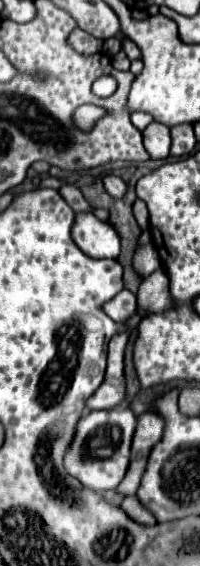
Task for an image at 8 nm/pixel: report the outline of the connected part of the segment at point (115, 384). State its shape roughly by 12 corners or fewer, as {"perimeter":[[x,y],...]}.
{"perimeter":[[130,330],[110,340],[106,378],[90,396],[90,410],[116,408],[126,400],[124,350]]}

